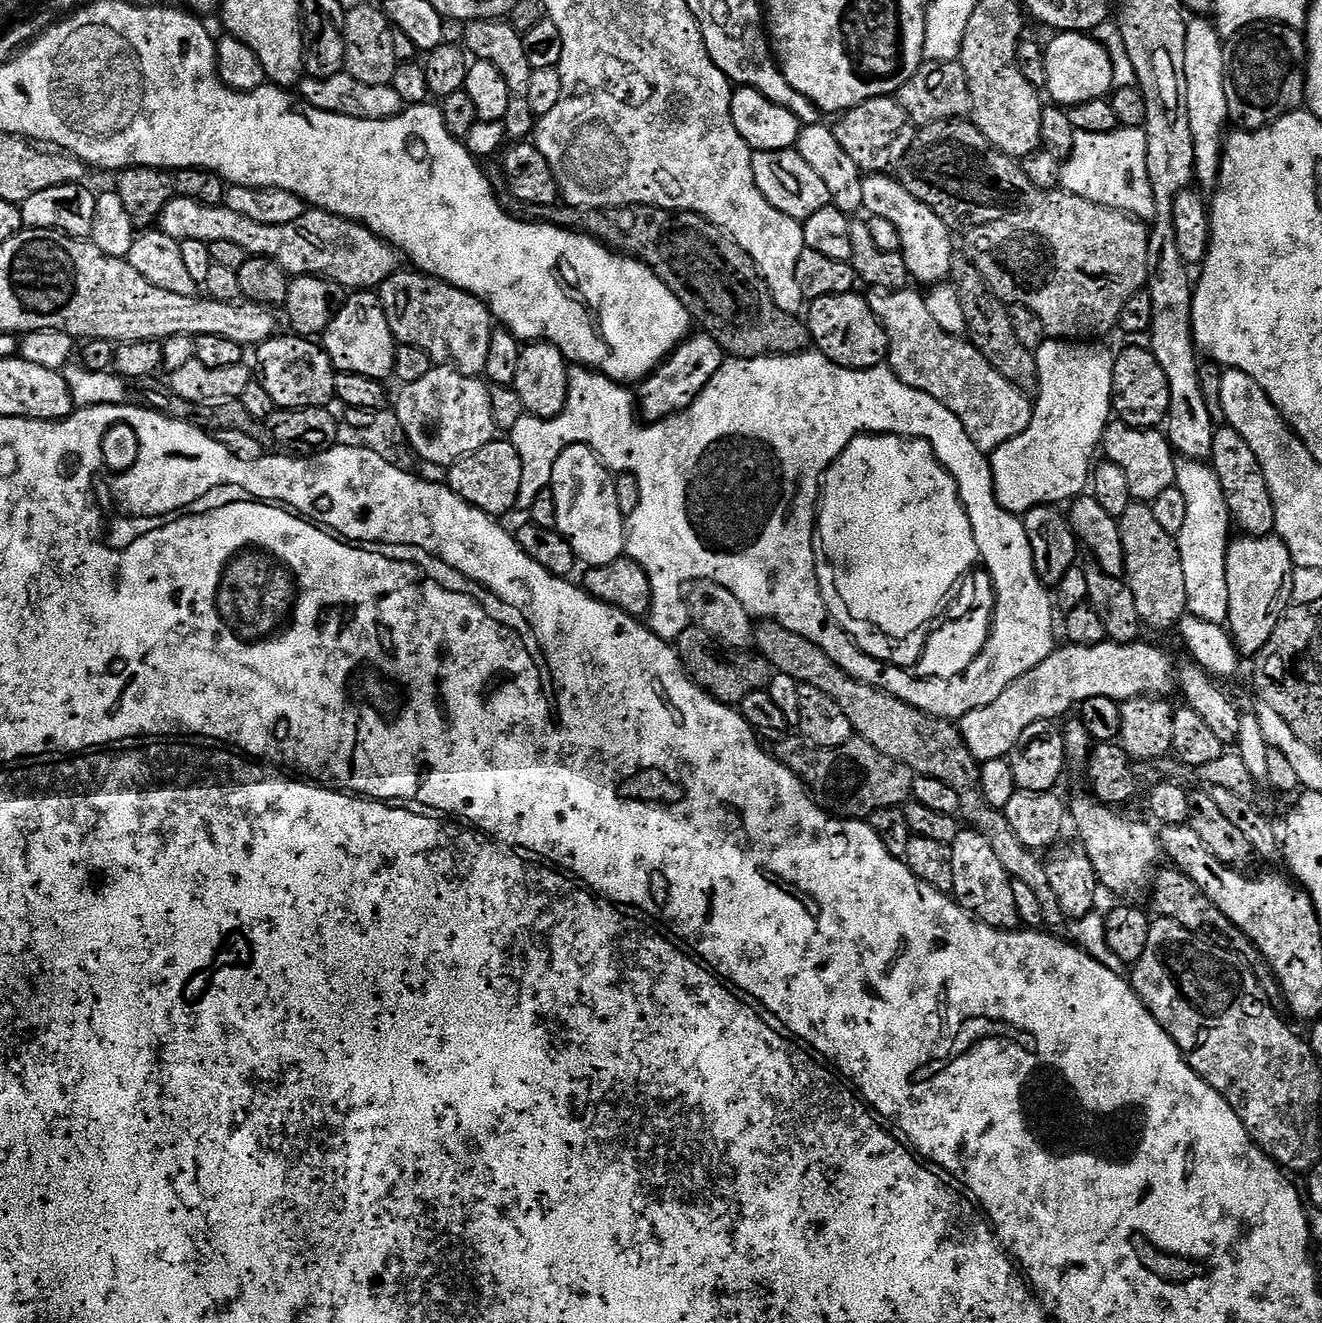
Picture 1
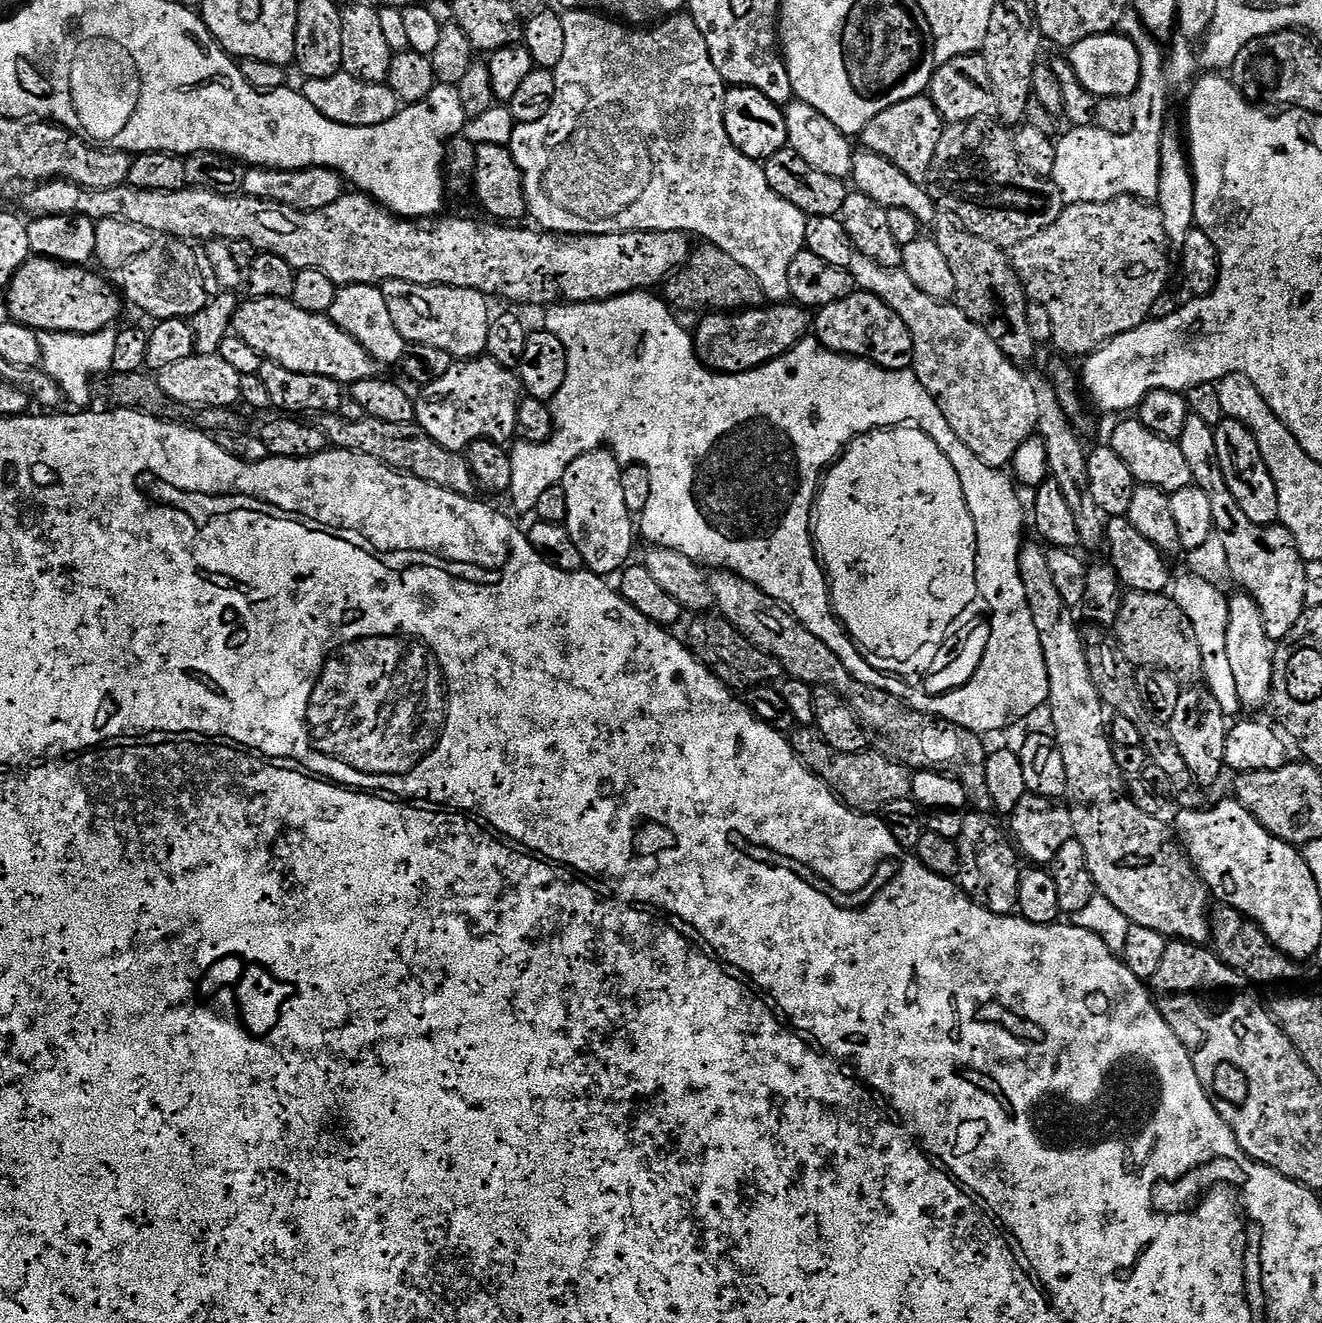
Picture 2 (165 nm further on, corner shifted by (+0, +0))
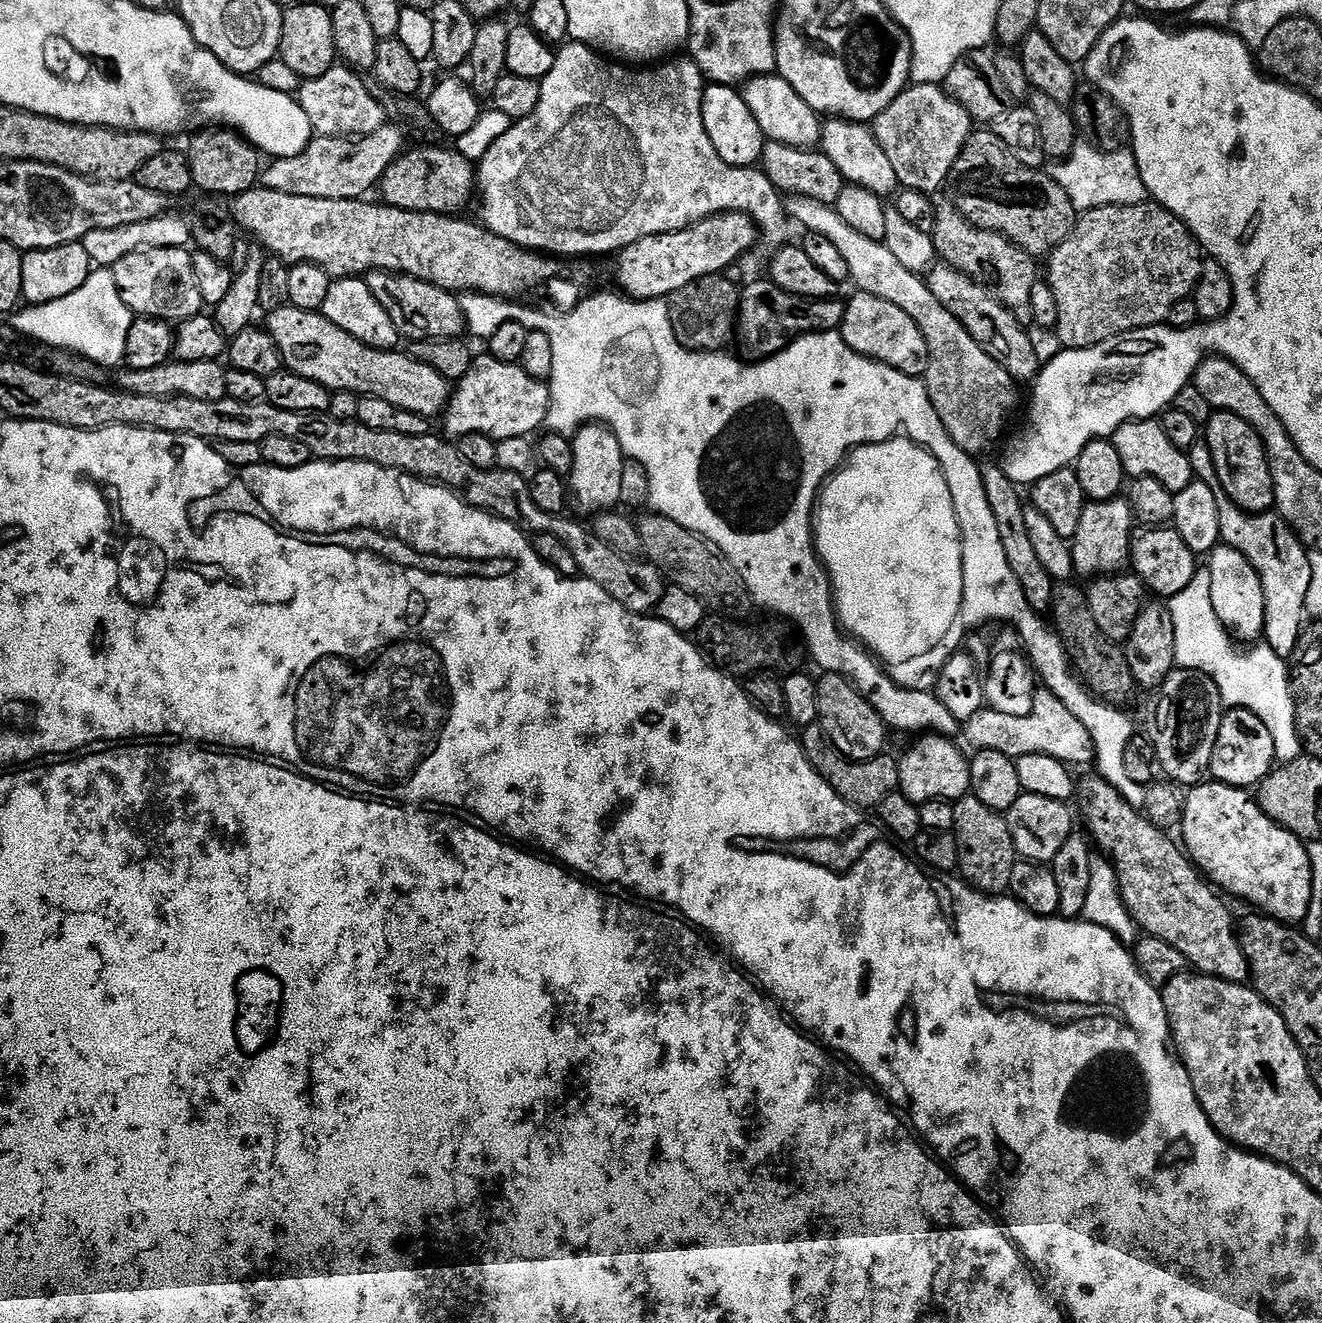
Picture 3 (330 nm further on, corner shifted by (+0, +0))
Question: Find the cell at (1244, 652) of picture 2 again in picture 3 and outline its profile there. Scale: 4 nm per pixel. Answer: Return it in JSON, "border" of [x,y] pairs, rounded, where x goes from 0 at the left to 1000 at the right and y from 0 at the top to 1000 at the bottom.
{"border":[[[931,413],[918,414],[913,423],[912,432],[915,443],[912,446],[918,455],[921,467],[936,485],[952,485],[956,479],[956,447],[952,431],[949,431],[947,426]]]}

